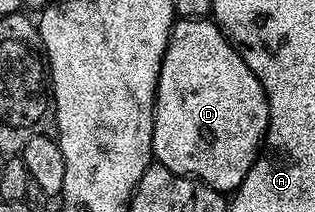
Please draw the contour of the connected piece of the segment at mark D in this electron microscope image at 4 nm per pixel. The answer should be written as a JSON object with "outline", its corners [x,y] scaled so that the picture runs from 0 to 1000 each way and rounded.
{"outline":[[[635,80],[556,94],[502,340],[502,425],[489,453],[489,759],[575,835],[619,835],[708,920],[740,915],[762,863],[775,863],[819,741],[844,660],[854,557],[851,467],[838,448],[838,410],[825,410],[825,373],[787,335],[787,297],[762,278],[730,189],[676,94]]]}

